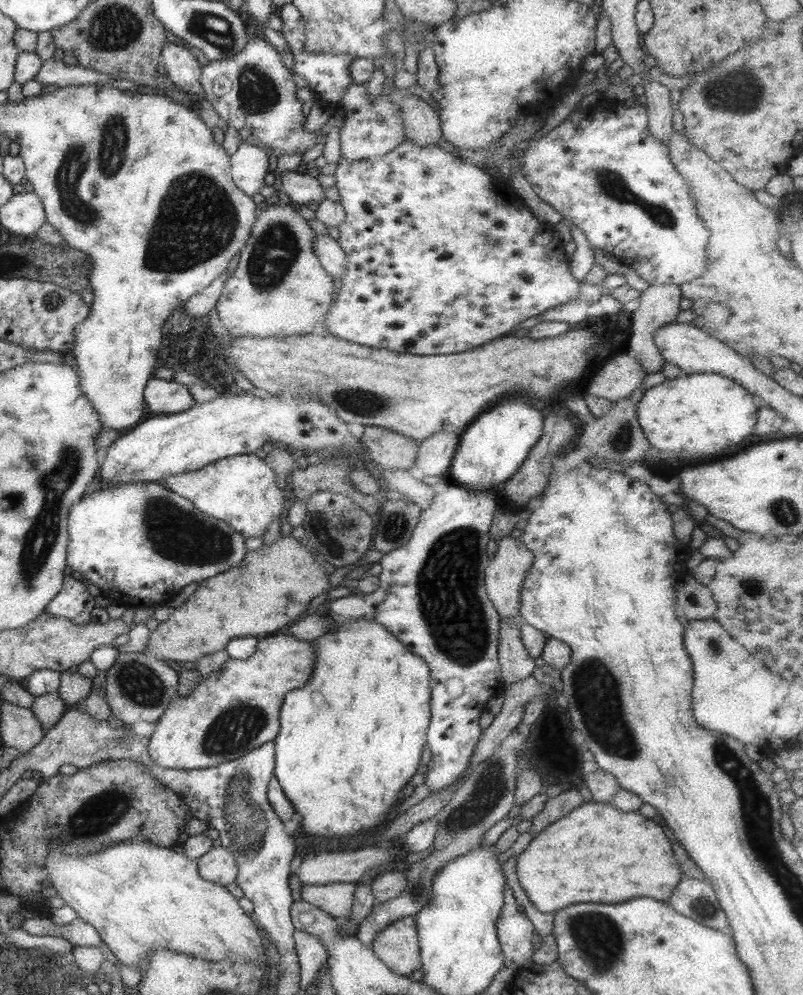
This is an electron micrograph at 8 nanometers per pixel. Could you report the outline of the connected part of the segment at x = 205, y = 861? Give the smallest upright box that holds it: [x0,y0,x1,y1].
[195,847,237,887]

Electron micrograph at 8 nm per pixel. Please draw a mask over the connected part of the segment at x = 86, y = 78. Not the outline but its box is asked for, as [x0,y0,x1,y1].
[34,59,113,88]

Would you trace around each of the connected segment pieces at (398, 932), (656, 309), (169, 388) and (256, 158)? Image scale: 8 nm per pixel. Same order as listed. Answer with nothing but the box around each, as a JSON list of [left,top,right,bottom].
[[371,916,421,977],[627,283,681,374],[142,377,195,414],[230,140,268,196]]

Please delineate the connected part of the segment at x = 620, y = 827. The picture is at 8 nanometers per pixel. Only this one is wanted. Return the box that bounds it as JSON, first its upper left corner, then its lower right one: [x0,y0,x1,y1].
[516,802,683,914]

